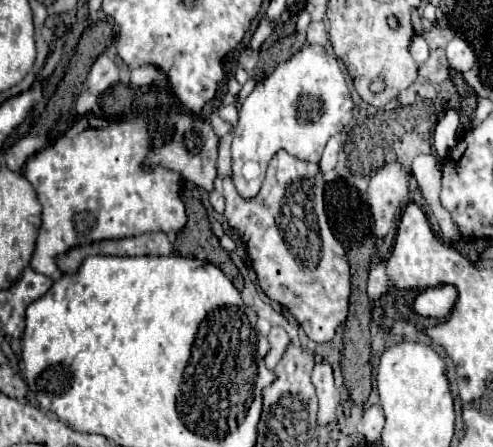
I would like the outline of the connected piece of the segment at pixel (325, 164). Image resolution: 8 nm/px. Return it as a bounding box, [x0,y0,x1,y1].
[319,143,339,173]

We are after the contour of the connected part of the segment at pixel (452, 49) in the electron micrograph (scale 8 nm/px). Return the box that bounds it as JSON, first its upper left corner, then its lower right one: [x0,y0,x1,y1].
[447,37,477,71]

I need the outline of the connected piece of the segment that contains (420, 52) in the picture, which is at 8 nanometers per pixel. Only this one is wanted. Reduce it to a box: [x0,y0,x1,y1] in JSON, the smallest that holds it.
[409,37,429,63]

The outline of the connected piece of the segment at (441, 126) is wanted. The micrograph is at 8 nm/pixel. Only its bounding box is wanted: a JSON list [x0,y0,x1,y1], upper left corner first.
[433,107,459,159]

